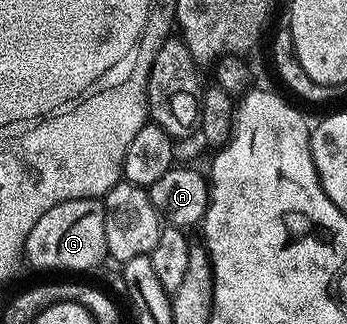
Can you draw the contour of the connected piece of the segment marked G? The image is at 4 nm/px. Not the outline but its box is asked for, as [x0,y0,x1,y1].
[24,198,107,270]

